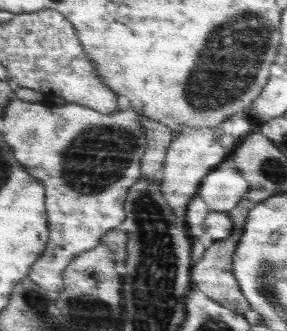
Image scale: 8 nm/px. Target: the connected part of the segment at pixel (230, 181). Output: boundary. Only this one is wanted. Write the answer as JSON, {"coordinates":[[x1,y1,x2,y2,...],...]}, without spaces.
{"coordinates":[[229,160,221,164,204,177,197,193,214,212,232,210,248,192,246,178,240,174,240,170]]}

